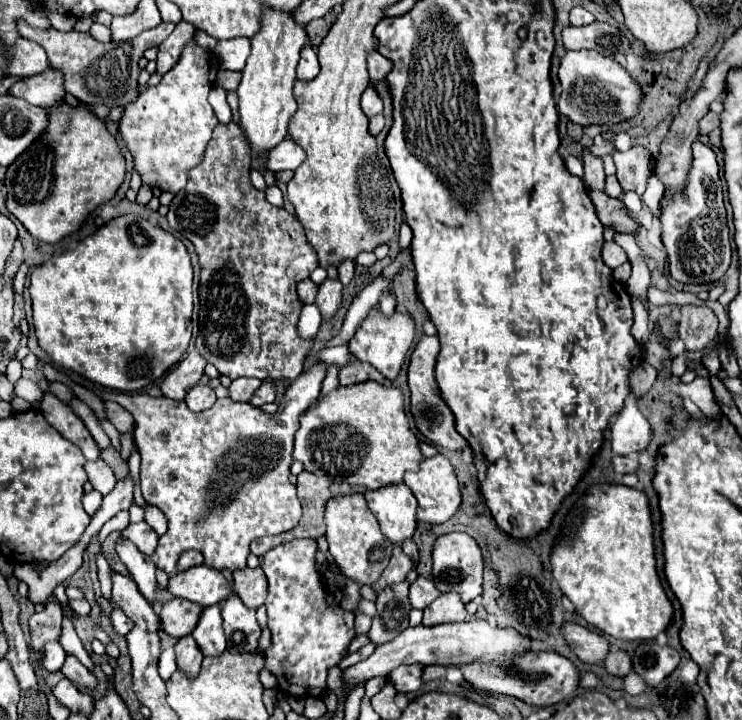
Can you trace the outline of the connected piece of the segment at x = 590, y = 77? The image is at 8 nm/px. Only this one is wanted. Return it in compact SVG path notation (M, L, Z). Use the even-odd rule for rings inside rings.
M567 51L559 67L559 81L563 93L559 97L557 109L581 127L615 125L639 115L639 105L643 99L641 85L629 75L623 65L597 51Z

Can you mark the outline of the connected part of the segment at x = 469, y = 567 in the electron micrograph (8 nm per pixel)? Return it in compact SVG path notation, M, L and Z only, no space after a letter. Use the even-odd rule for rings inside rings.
M447 533L435 541L435 545L433 545L433 581L441 593L457 591L461 595L463 603L469 603L481 595L483 559L481 559L481 549L477 547L477 543L471 535Z

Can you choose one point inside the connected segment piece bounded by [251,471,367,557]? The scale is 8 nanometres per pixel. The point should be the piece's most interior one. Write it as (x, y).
(313, 492)

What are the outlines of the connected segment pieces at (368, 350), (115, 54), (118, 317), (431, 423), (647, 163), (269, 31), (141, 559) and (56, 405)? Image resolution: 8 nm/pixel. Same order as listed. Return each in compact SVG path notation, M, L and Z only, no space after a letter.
M371 309L371 313L367 315L367 319L357 327L353 339L349 341L349 349L351 353L365 363L371 363L377 371L381 371L387 379L395 379L403 367L407 349L411 347L415 337L415 323L409 315L401 315L401 313L393 313L391 317L381 315L379 309Z
M19 23L19 33L25 39L31 39L39 43L49 57L49 65L63 69L65 73L65 89L67 93L75 95L81 103L93 107L93 105L105 105L105 107L125 107L139 95L139 59L143 57L143 51L151 45L163 43L171 33L175 25L173 23L161 23L153 29L147 29L139 33L137 37L121 43L101 43L93 39L89 33L77 33L77 31L39 31L35 27L29 27L27 23Z
M123 215L99 227L73 251L53 255L31 273L33 323L39 347L61 369L115 389L139 391L161 379L181 361L192 339L193 267L185 245L171 233L153 227L141 215Z
M423 335L413 353L411 353L411 361L409 361L409 387L411 387L411 413L415 417L417 429L435 445L441 445L445 449L463 449L467 447L467 441L457 433L455 429L455 417L449 411L449 407L445 405L445 401L439 395L439 387L435 383L435 361L439 355L439 339L437 337L429 337Z
M635 145L625 153L615 151L613 159L617 165L617 179L623 187L623 191L635 191L637 195L643 195L647 177L653 169L651 153L645 147Z
M265 11L261 21L261 31L251 39L251 57L243 69L243 79L239 83L239 125L247 137L253 155L271 151L287 137L287 125L297 103L293 99L295 67L299 63L299 51L305 45L307 33L301 25L289 17L285 11Z
M119 541L117 543L117 555L125 563L125 567L129 569L129 575L137 583L141 595L151 605L159 607L165 601L167 589L159 589L159 583L155 579L155 569L157 567L155 567L153 559L143 555L141 551L137 551L137 547L133 547L133 543L129 543L129 541Z
M45 393L43 401L41 401L41 413L65 439L69 439L73 445L77 445L81 449L85 459L89 459L89 461L99 459L99 447L95 445L95 441L89 435L83 421L69 409L69 405L61 403L55 395Z

